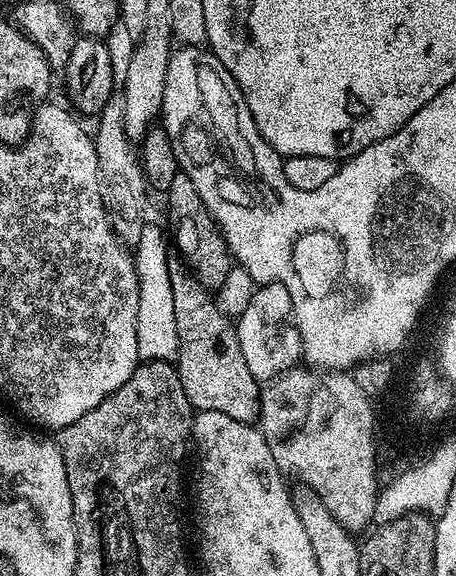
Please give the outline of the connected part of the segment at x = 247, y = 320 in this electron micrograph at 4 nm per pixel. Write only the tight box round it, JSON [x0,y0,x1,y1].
[235,285,304,382]

